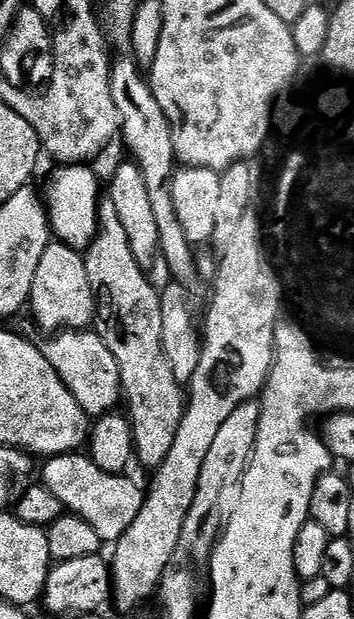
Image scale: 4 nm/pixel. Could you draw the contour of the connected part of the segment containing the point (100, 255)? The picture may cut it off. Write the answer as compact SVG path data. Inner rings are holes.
M107 197L104 198L99 205L98 215L98 231L94 237L93 243L85 251L84 261L86 263L86 277L90 281L91 288L95 293L96 301L96 321L95 331L98 333L99 338L105 343L105 347L109 347L109 351L113 351L113 359L117 359L117 367L119 374L123 380L123 393L125 394L125 405L131 408L129 412L129 420L131 423L131 434L135 440L135 457L144 465L148 471L154 471L159 468L161 463L165 463L165 455L169 455L169 447L173 447L173 439L177 439L177 427L181 427L181 419L183 418L183 406L185 404L185 389L184 386L177 379L177 375L173 375L173 367L169 367L169 359L165 359L165 351L163 350L163 328L161 322L160 311L160 294L157 289L151 285L147 279L148 274L143 270L133 257L133 251L129 248L129 237L125 232L125 227L122 226L121 217L117 213L116 204Z

